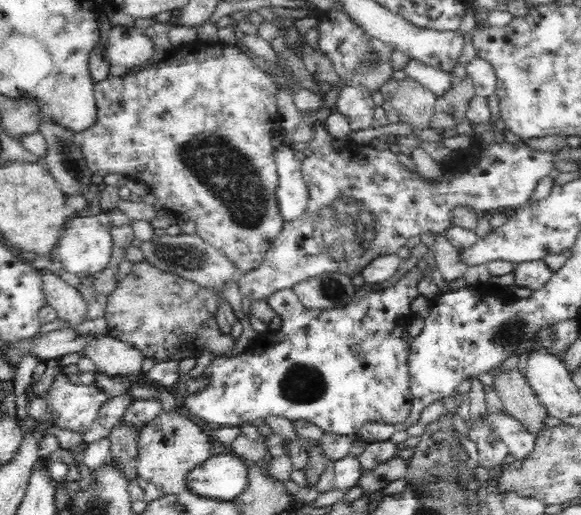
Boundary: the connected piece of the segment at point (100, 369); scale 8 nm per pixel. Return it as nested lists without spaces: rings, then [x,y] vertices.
[[[108,334],[95,336],[82,351],[82,355],[94,362],[96,372],[110,377],[121,376],[135,380],[142,373],[142,353]]]

